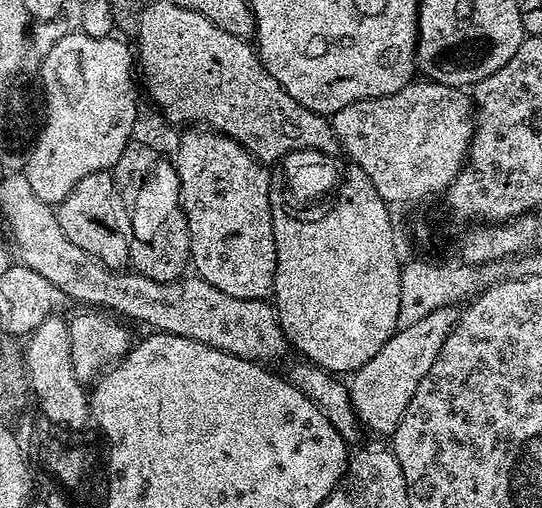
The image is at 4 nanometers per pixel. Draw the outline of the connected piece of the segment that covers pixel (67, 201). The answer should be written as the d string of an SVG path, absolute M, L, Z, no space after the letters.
M110 171L94 172L81 178L81 182L77 182L77 186L73 186L70 194L59 203L57 213L61 229L69 242L93 254L93 258L97 258L107 268L123 270L128 267L129 237L125 235L127 211Z

